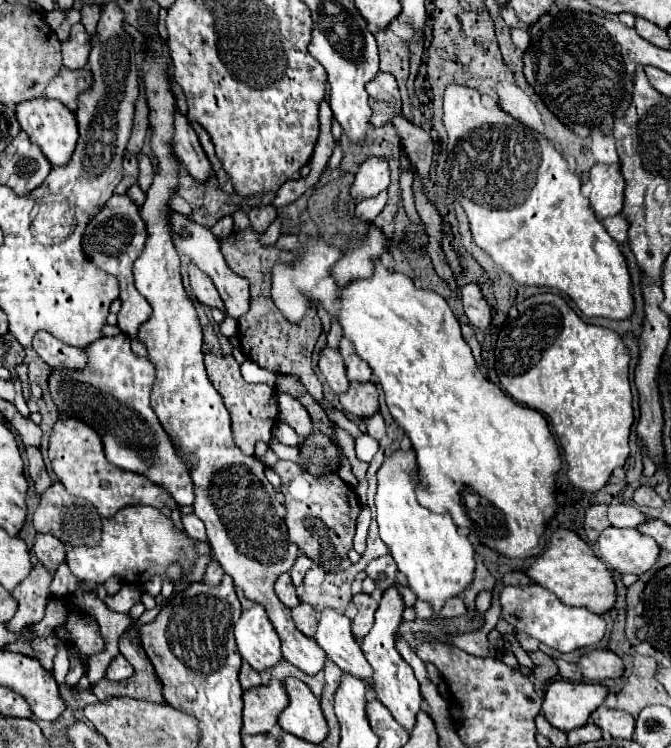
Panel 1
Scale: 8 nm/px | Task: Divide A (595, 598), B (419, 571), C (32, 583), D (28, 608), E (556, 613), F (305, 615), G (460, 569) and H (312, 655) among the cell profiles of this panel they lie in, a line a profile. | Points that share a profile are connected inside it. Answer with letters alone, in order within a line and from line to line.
A
B G
C D
E
F
H

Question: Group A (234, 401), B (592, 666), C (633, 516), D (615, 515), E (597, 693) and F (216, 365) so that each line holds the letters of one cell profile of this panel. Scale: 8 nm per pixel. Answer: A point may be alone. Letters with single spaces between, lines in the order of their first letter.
A F
B
C D
E

